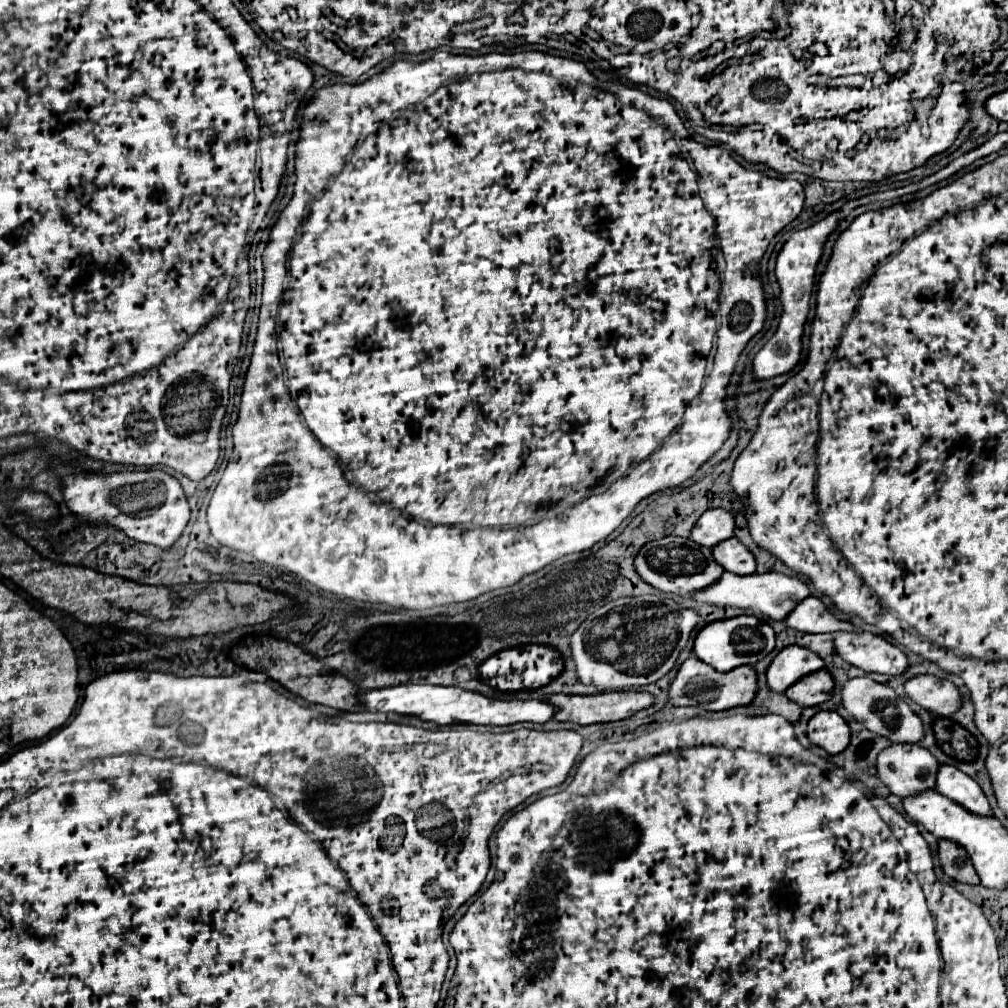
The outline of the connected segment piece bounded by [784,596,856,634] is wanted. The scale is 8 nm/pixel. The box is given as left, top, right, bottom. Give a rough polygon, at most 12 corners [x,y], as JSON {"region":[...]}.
{"region":[[816,596],[802,600],[784,620],[808,632],[854,632],[854,624],[836,618]]}

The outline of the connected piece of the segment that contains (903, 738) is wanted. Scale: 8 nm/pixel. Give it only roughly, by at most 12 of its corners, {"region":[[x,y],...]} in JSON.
{"region":[[852,678],[842,706],[894,744],[924,738],[918,714],[886,684]]}

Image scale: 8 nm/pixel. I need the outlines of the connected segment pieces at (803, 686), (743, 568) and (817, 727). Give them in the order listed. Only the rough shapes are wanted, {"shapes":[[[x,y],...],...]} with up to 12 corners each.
{"shapes":[[[826,668],[800,678],[786,696],[802,706],[818,706],[834,694]],[[738,538],[714,546],[728,572],[754,574],[756,560]],[[822,710],[808,722],[808,738],[840,754],[850,728],[838,712]]]}

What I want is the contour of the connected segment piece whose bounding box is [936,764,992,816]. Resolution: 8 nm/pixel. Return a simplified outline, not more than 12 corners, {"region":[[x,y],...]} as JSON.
{"region":[[940,766],[938,792],[976,816],[992,816],[978,782]]}

